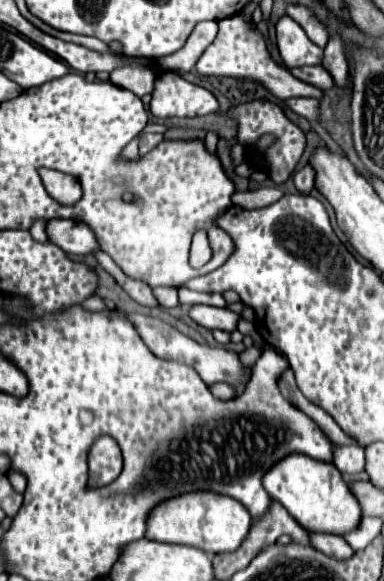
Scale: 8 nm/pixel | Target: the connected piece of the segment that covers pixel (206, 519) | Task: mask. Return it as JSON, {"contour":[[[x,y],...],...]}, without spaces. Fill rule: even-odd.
{"contour":[[[192,492],[158,504],[148,516],[146,538],[170,544],[198,546],[208,554],[222,554],[238,550],[240,544],[246,540],[250,526],[252,518],[238,500],[214,492]]]}

